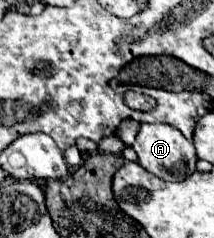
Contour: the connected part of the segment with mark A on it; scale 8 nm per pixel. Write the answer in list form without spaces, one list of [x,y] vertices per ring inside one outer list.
[[[143,123],[137,133],[137,141],[135,141],[133,149],[139,157],[139,163],[149,173],[153,173],[155,177],[159,177],[163,181],[185,181],[187,177],[191,177],[195,173],[197,155],[195,155],[193,143],[187,141],[181,131],[177,131],[175,127],[171,127],[167,123]]]

